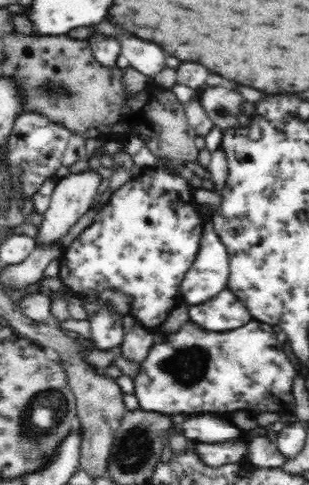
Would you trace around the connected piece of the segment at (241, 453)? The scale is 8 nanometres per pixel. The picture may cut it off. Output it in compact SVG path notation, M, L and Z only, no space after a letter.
M242 435L229 442L215 444L196 442L192 446L205 465L217 469L224 465L251 465L249 445L247 436Z

